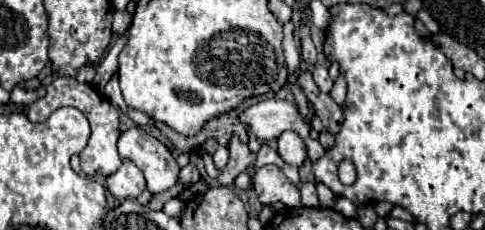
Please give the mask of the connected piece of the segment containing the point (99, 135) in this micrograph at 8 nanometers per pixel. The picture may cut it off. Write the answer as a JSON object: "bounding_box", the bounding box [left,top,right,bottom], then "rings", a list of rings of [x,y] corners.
{"bounding_box":[28,78,122,176],"rings":[[[58,78],[48,86],[48,92],[44,98],[36,100],[30,108],[28,108],[28,118],[30,122],[46,122],[48,116],[52,112],[56,112],[58,108],[64,106],[74,106],[78,108],[90,122],[92,134],[90,140],[86,144],[86,148],[80,152],[80,164],[82,170],[88,176],[100,174],[100,176],[110,176],[114,170],[118,170],[118,166],[122,164],[122,158],[118,154],[116,142],[120,138],[120,128],[118,128],[118,110],[114,104],[110,104],[110,100],[106,96],[102,96],[94,86],[90,84],[80,84],[76,78]]]}

